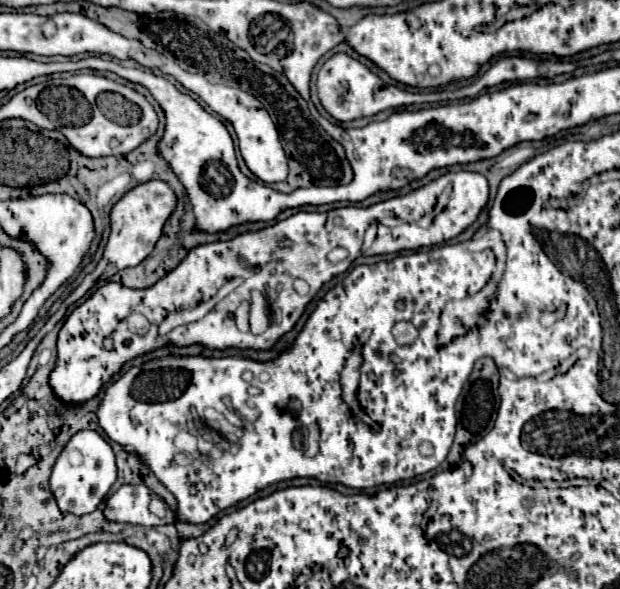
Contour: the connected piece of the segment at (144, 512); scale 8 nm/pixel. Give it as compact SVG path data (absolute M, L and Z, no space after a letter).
M125 484L108 497L104 515L110 521L118 523L132 523L132 525L162 525L162 521L150 513L148 505L151 498L145 498L143 487L132 484Z

